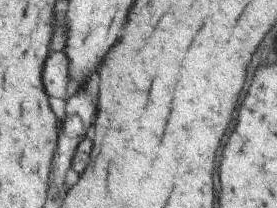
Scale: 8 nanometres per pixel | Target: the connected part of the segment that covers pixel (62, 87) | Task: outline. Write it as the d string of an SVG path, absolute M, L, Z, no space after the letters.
M51 52L43 66L43 84L49 98L67 100L69 98L69 76L67 76L67 56L61 52Z

